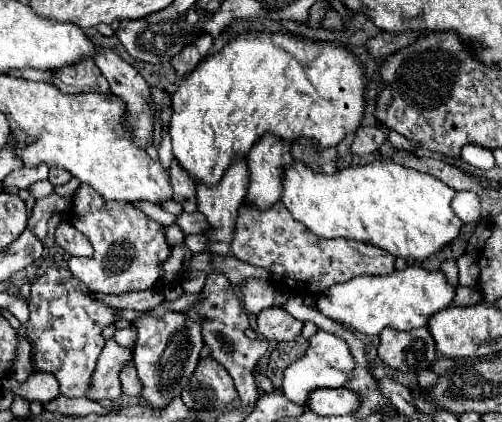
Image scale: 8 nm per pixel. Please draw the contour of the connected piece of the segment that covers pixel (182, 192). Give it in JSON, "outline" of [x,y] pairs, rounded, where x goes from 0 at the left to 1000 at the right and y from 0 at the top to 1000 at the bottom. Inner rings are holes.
{"outline":[[[351,377],[339,391],[339,419],[343,419],[343,443],[347,443],[347,476],[363,481],[371,505],[390,500],[390,448],[382,419],[351,386]]]}

